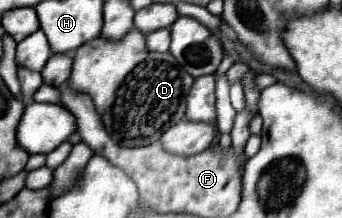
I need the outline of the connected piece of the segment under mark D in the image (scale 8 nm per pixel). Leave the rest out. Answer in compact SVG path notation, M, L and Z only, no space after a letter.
M130 31L122 43L106 43L98 37L94 43L86 43L82 51L74 51L74 65L68 79L68 87L92 97L98 115L110 137L120 147L146 147L156 143L164 131L174 123L182 121L186 111L186 93L190 91L194 77L190 77L184 67L170 53L152 53L144 45L144 35L140 31Z

